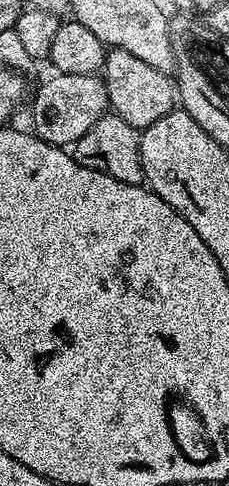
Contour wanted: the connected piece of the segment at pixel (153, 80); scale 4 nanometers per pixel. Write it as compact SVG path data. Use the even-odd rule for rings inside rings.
M112 48L105 53L102 79L111 113L126 120L126 124L138 132L154 124L154 120L162 120L162 116L169 114L178 102L176 83L169 75L158 72L158 68L150 68L150 64L138 60L138 56L130 56L125 50Z

